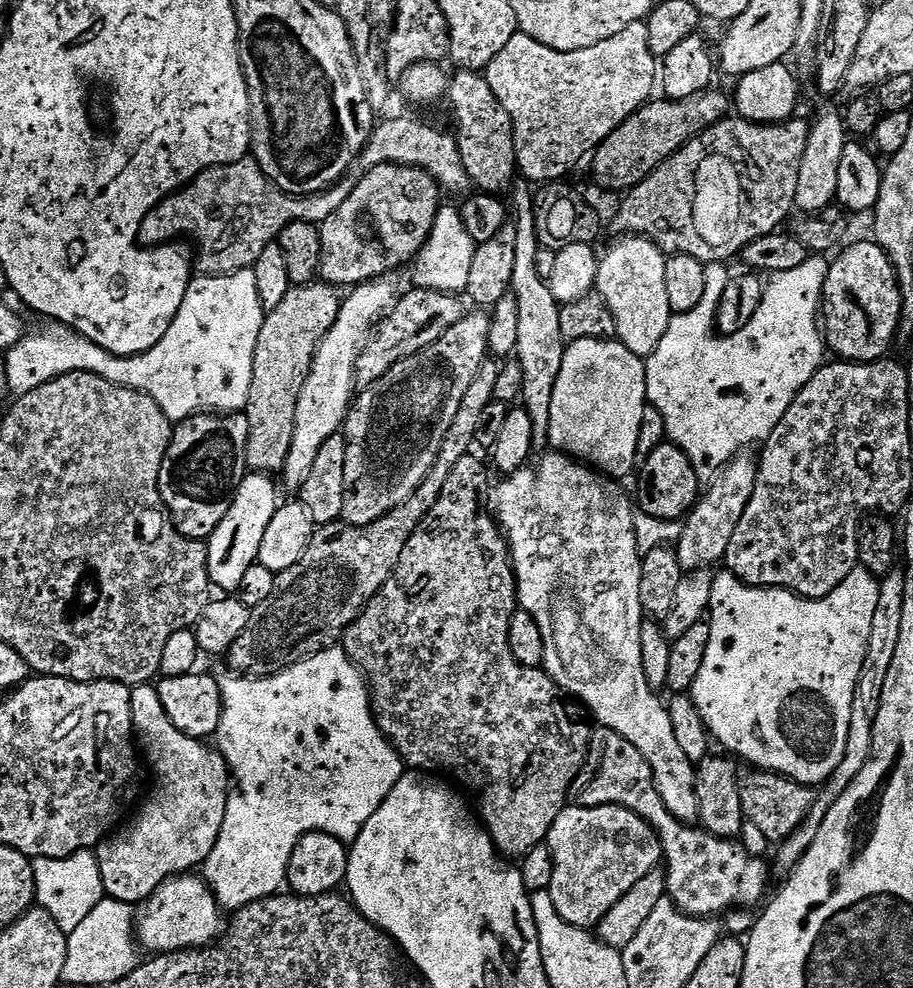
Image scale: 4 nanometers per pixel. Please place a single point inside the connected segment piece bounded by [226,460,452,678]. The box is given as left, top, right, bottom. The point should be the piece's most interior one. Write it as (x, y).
(312, 605)

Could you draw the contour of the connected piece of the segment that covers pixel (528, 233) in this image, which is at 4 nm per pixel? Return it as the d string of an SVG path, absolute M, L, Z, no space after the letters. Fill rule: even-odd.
M520 178L511 185L511 207L514 209L514 223L518 234L518 246L514 253L514 278L511 293L516 296L518 304L518 340L514 353L520 360L525 374L522 395L522 407L530 414L534 422L532 435L533 449L549 447L548 431L550 430L550 402L554 398L554 386L562 370L562 358L566 342L562 338L562 305L554 298L548 282L538 274L536 255L542 247L541 237L536 230L536 201L531 192L529 181Z

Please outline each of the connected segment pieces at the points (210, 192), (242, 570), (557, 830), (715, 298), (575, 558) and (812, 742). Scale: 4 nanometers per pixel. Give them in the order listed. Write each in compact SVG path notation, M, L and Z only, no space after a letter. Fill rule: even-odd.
M253 158L233 164L210 168L204 176L195 176L191 184L163 200L142 222L139 243L148 248L189 236L200 247L203 271L208 274L227 274L252 268L266 250L277 243L280 232L290 223L304 221L319 225L352 193L352 184L337 182L315 194L289 194L260 169Z
M252 472L245 476L244 481L238 486L234 502L230 506L230 510L226 514L226 518L222 518L222 522L218 522L218 526L214 530L214 534L209 536L206 543L208 545L208 578L213 585L216 584L221 588L221 593L236 594L240 587L244 584L244 579L248 576L248 571L253 567L257 567L260 551L262 550L262 537L266 535L266 526L270 526L270 518L274 518L278 507L278 499L276 500L276 484L271 475L262 472Z
M603 804L593 808L565 806L558 814L554 826L550 830L547 846L553 854L553 878L547 892L554 898L554 906L558 914L566 922L579 928L595 929L600 920L637 882L642 882L650 870L661 863L662 849L660 839L656 837L656 829L650 827L638 814L617 804Z
M812 254L809 255L806 262L802 262L802 266L796 267L795 270L775 273L767 281L764 289L764 297L754 314L754 318L750 318L748 325L742 330L735 332L733 336L721 334L716 327L716 311L718 310L720 299L730 279L730 272L724 269L727 267L723 263L707 265L706 294L702 294L702 302L698 302L698 306L694 306L694 310L677 312L673 315L666 334L662 334L662 342L658 342L658 350L654 350L654 354L647 357L644 365L644 369L646 370L648 403L651 407L658 410L658 414L662 414L667 439L685 452L697 470L705 470L704 468L708 467L716 468L715 470L723 469L743 453L740 452L743 448L748 448L751 444L756 443L756 445L759 445L761 442L767 440L768 435L780 425L782 418L786 414L786 410L790 410L794 398L804 389L806 382L810 382L810 378L814 378L817 370L824 367L826 363L826 357L824 357L824 352L826 353L826 336L822 331L822 301L824 299L824 285L828 283L828 265L829 261L823 255Z
M567 454L552 455L556 456L546 457L536 469L525 466L511 473L497 486L496 493L494 488L491 507L495 519L501 529L512 528L516 520L528 520L528 524L532 524L532 528L540 528L544 536L548 536L548 532L556 536L552 552L560 548L560 560L568 564L568 576L564 576L564 580L572 580L572 584L560 584L560 600L556 600L556 608L560 608L560 612L556 612L556 628L560 628L560 640L564 640L564 648L568 648L568 652L564 652L568 672L572 672L580 684L588 684L588 688L580 688L580 692L584 692L583 703L597 725L617 732L623 740L630 742L630 746L638 749L638 754L642 754L646 762L650 762L652 780L662 802L666 802L666 810L679 820L695 821L700 814L696 797L697 765L679 748L665 701L660 701L652 693L648 676L644 673L646 617L638 598L638 582L642 578L642 544L638 532L636 536L637 513L633 497L629 493L627 496L613 477L577 462Z
M858 566L848 575L846 582L842 582L842 586L834 589L829 596L824 596L820 600L810 600L797 596L795 592L789 592L786 588L753 588L743 584L733 572L717 571L710 594L710 646L706 646L706 659L702 661L702 671L699 672L698 678L694 678L694 686L690 693L715 743L717 740L722 747L729 748L724 750L733 757L741 756L744 762L757 769L779 772L780 775L788 777L789 780L796 780L800 784L823 785L828 777L834 774L834 770L838 770L838 762L842 762L846 754L846 738L850 734L850 714L854 706L854 694L860 681L862 666L868 657L868 647L874 630L874 610L880 608L882 595L880 584L881 581L877 577Z

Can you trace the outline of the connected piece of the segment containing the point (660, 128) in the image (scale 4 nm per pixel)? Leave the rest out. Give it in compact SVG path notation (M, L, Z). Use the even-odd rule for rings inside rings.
M716 91L699 92L696 96L681 100L656 98L643 104L591 153L592 172L597 182L604 188L613 188L620 193L642 183L659 164L666 162L694 137L702 135L706 129L713 128L729 115L729 93L727 96L724 92Z

